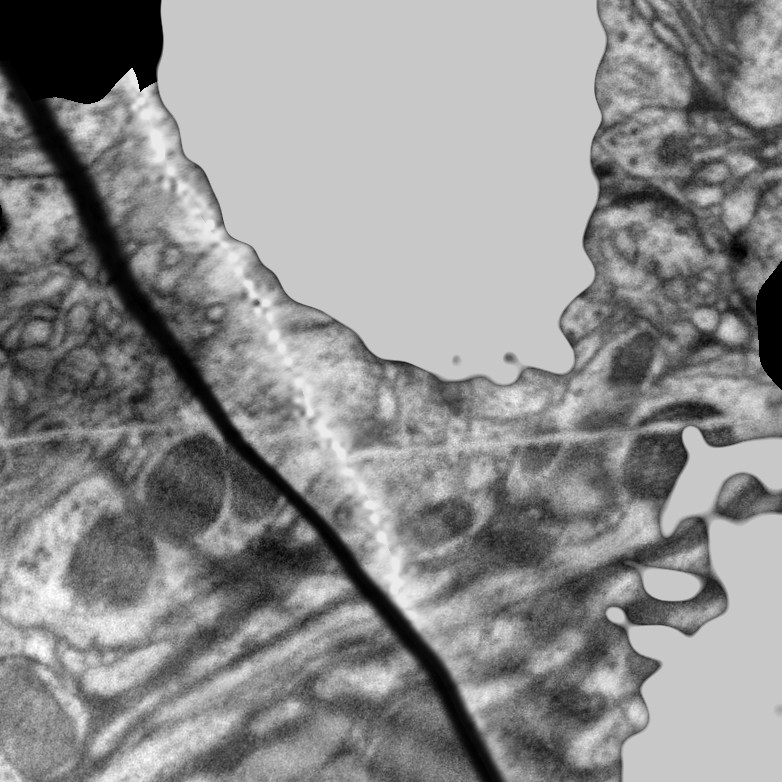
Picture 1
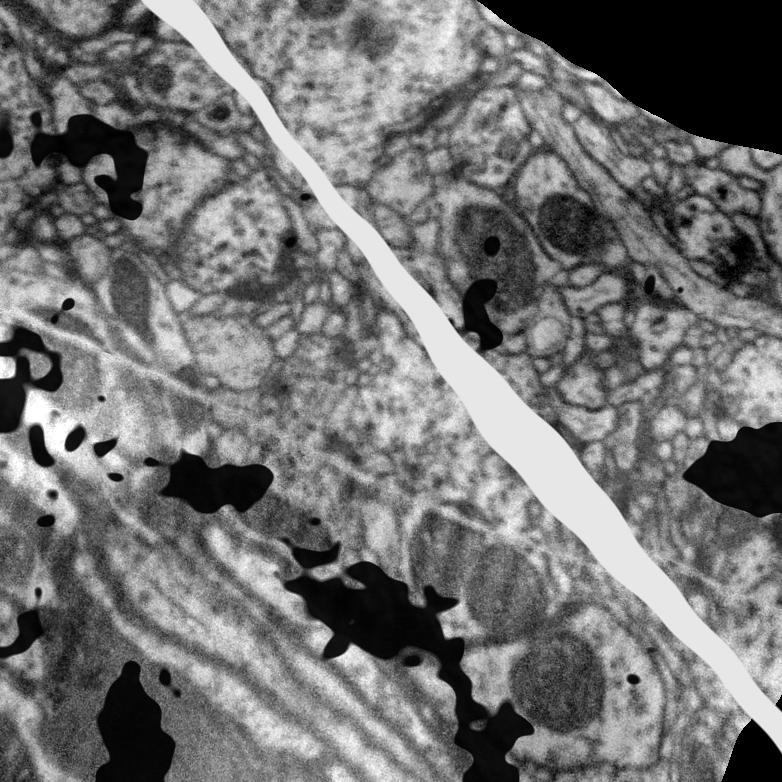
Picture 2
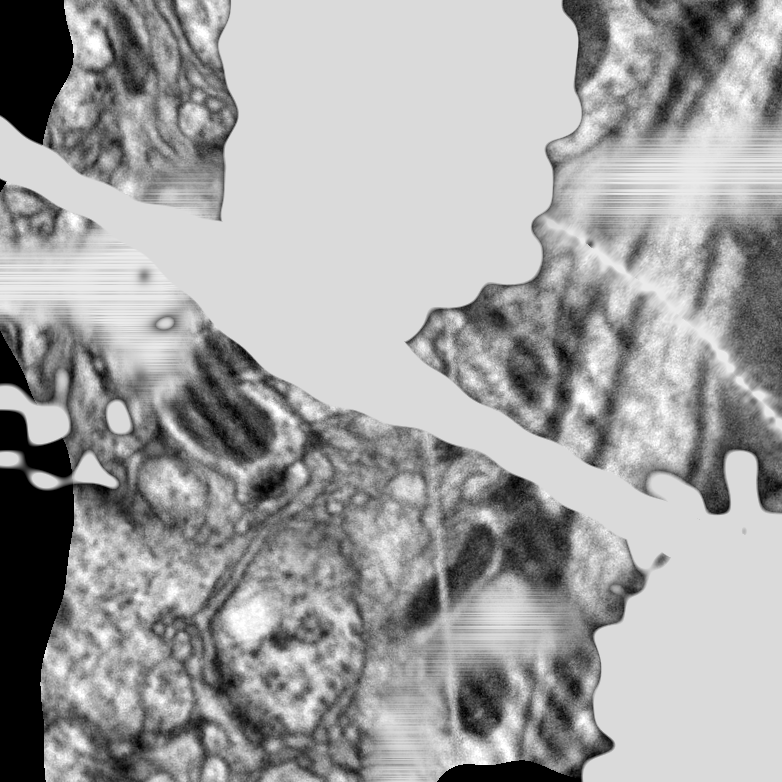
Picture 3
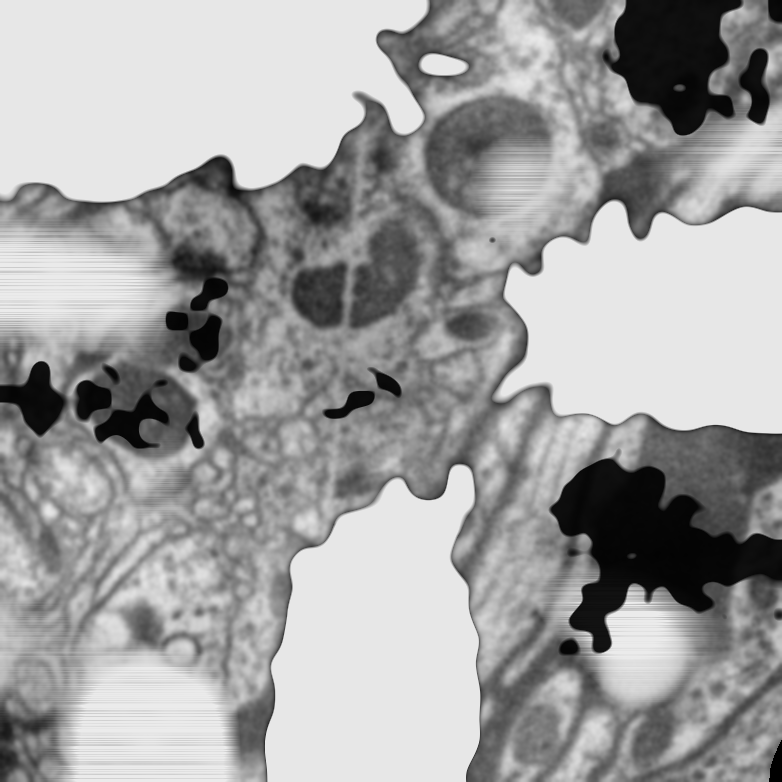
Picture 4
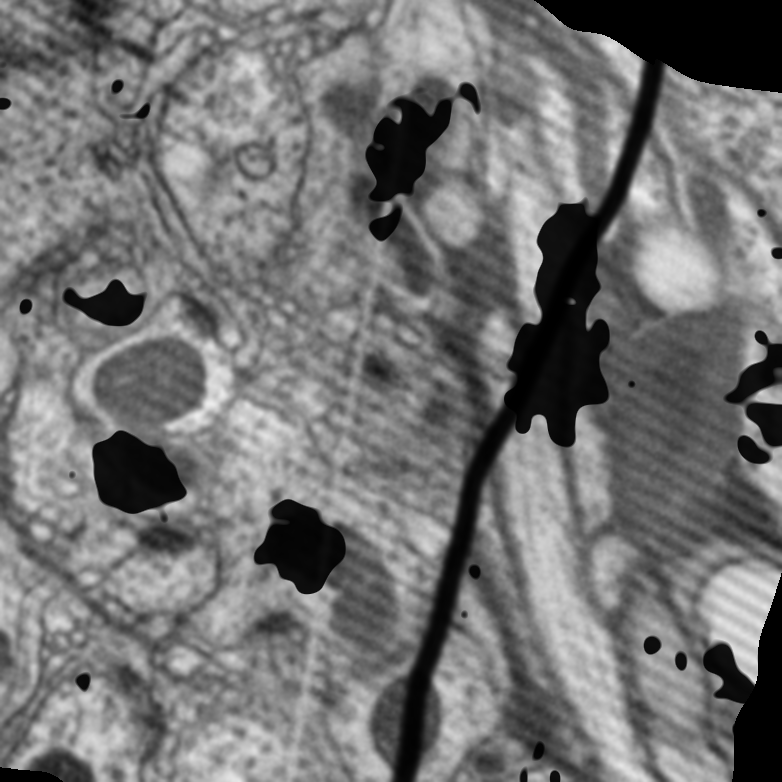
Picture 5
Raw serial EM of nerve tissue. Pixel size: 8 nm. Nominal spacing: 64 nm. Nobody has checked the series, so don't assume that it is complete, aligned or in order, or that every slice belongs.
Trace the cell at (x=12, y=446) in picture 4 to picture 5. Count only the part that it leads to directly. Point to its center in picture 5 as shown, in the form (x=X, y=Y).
(x=43, y=344)

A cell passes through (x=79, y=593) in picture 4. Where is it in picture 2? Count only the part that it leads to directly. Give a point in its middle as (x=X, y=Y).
(x=364, y=43)

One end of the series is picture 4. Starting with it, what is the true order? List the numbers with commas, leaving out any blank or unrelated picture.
4, 5, 3, 2, 1

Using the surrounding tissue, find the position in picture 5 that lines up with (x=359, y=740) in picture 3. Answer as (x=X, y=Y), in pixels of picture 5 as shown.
(x=311, y=49)

